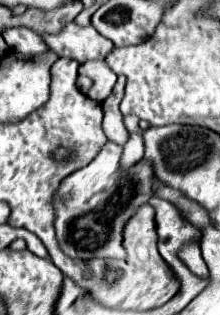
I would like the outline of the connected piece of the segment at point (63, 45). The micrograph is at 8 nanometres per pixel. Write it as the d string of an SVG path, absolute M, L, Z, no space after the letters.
M67 22L57 34L41 34L41 38L53 52L73 58L79 64L87 60L103 60L113 50L113 42L101 36L91 24L79 26L75 22Z

